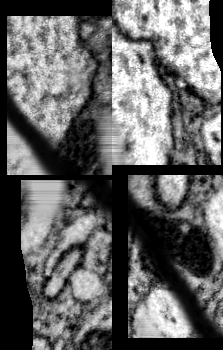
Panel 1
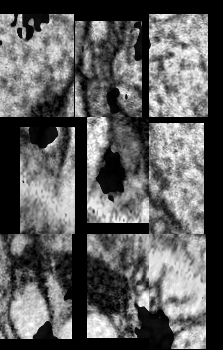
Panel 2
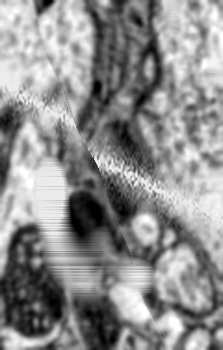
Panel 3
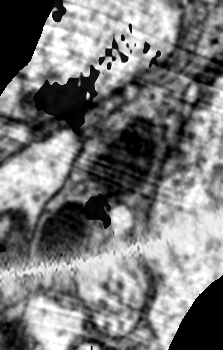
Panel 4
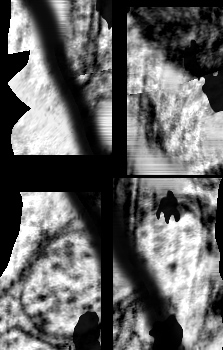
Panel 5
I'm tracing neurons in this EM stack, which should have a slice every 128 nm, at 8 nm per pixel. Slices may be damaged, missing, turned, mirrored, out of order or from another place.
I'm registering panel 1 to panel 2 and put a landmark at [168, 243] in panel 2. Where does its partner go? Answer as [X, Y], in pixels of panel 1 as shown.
[87, 216]

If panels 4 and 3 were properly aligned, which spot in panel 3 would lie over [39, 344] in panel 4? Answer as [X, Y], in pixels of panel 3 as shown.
[130, 328]

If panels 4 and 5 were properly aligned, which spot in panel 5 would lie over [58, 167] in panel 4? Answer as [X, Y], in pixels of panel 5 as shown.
[141, 219]

